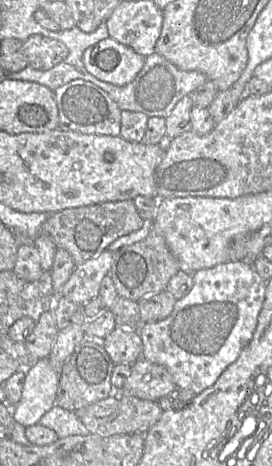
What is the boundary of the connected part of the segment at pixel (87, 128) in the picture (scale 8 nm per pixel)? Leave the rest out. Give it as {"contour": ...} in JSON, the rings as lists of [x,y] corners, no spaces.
{"contour":[[[76,79],[53,92],[59,116],[59,124],[56,129],[88,135],[120,135],[121,109],[109,94],[92,84],[92,82]]]}

